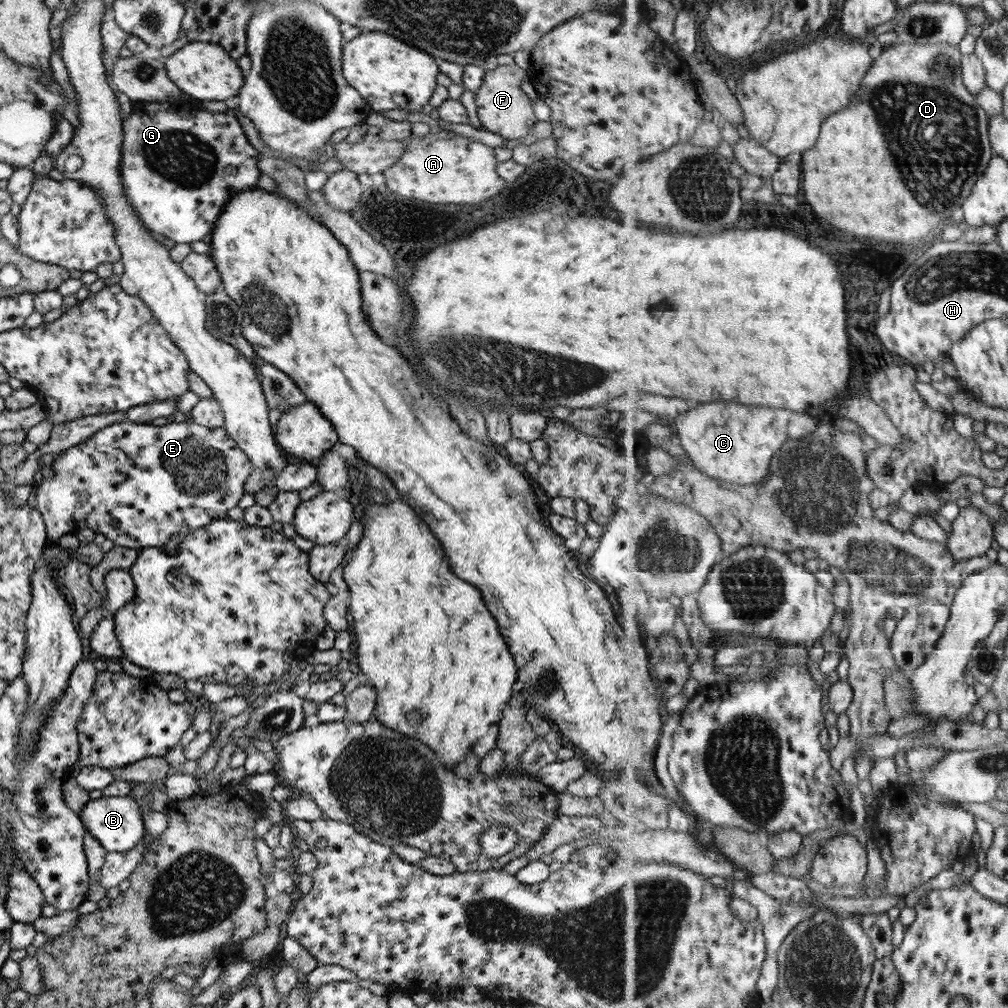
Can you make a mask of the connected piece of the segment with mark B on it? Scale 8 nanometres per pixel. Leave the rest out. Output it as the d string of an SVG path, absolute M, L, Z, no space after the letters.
M105 796L88 800L78 812L84 830L98 841L105 852L127 852L144 836L145 829L137 803L129 796Z

